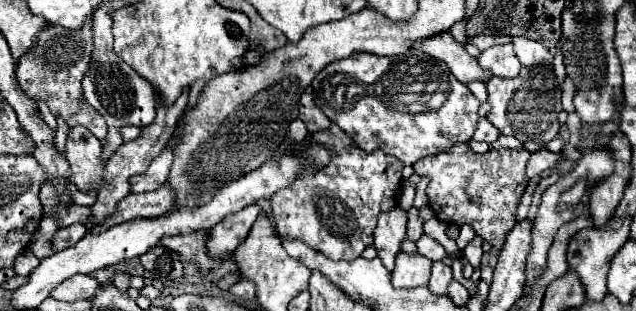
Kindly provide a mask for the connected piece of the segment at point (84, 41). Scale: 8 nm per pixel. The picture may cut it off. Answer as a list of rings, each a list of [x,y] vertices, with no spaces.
[[[86,17],[86,23],[78,31],[60,25],[46,25],[42,33],[38,33],[36,45],[18,59],[16,77],[18,85],[28,97],[44,101],[50,107],[50,111],[62,117],[70,127],[74,125],[88,127],[102,141],[106,137],[104,117],[98,115],[84,101],[82,91],[82,79],[86,75],[90,57],[92,57],[92,17]]]

